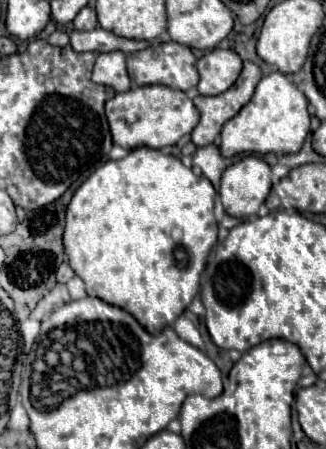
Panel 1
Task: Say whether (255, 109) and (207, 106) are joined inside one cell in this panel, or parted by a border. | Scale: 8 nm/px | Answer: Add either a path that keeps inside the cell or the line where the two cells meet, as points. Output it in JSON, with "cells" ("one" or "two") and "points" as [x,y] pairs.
{"cells":"two","points":[[218,141],[223,125],[229,119],[235,117],[251,100],[255,87],[257,87],[257,83],[262,79],[263,74]]}

